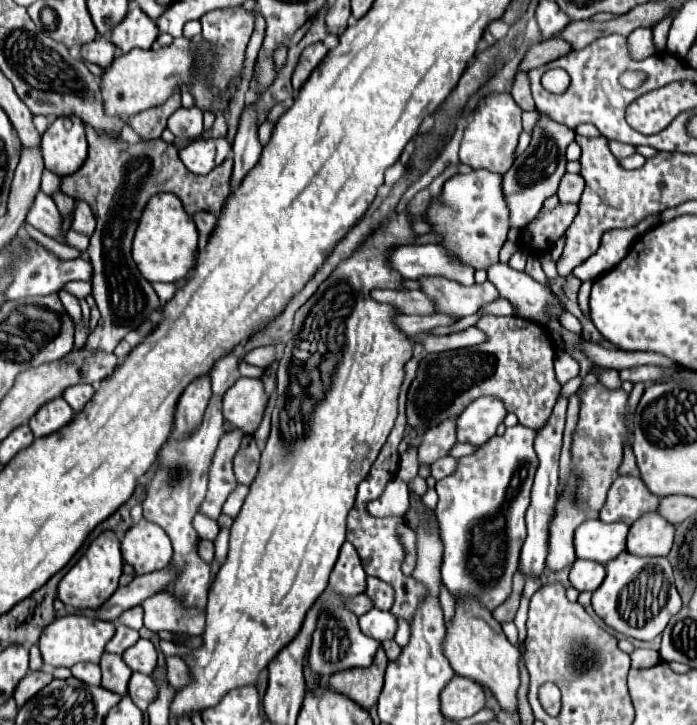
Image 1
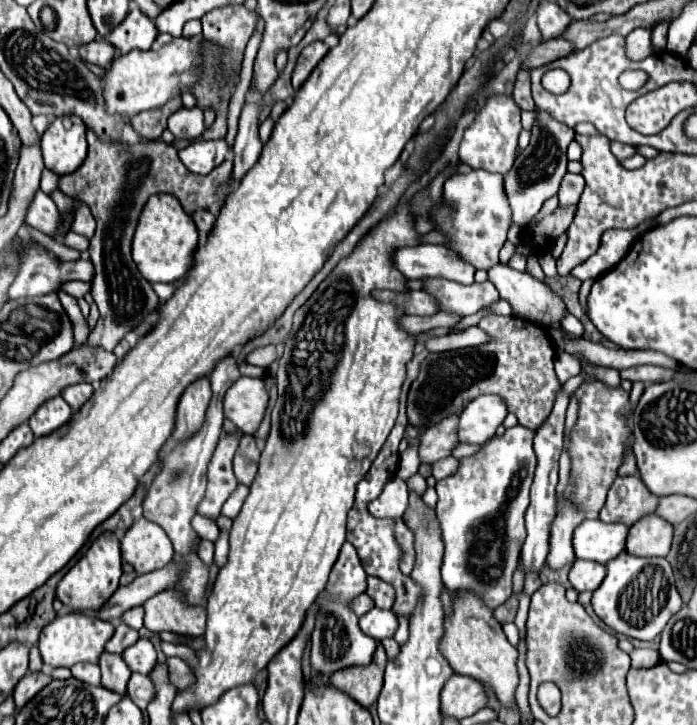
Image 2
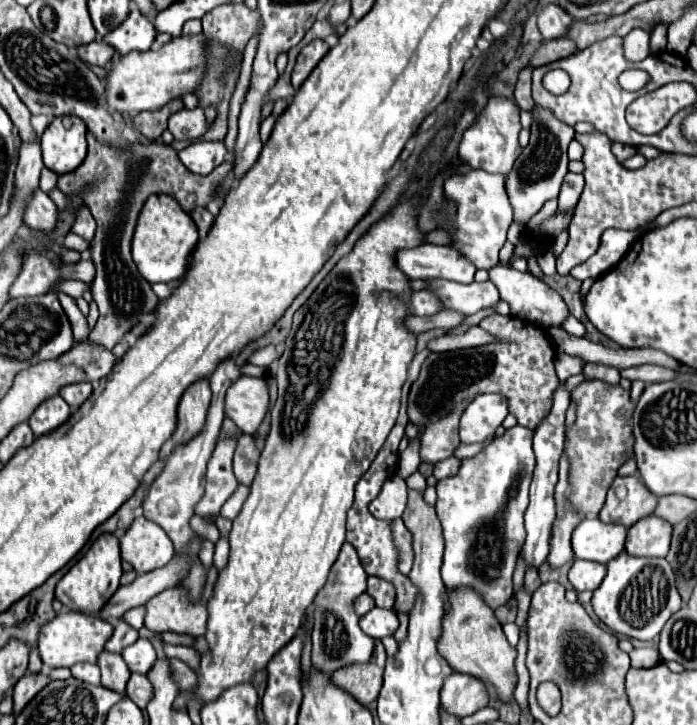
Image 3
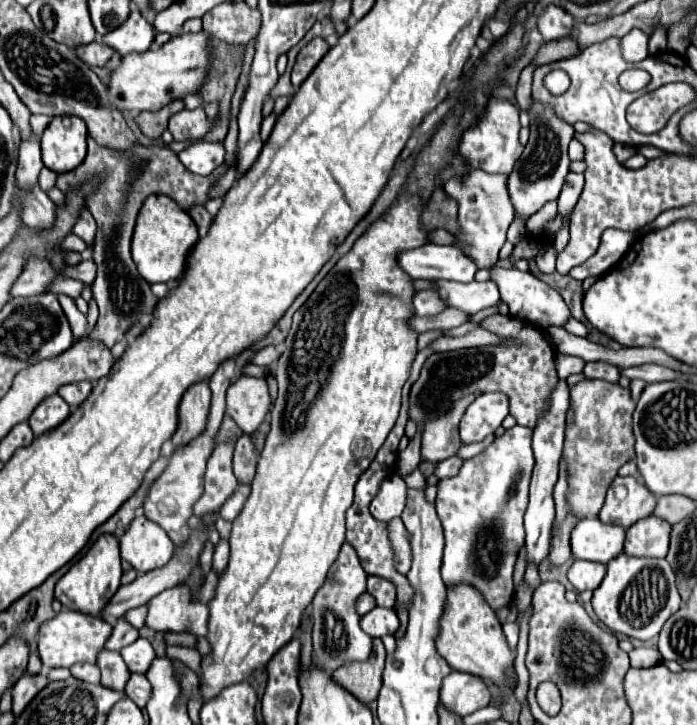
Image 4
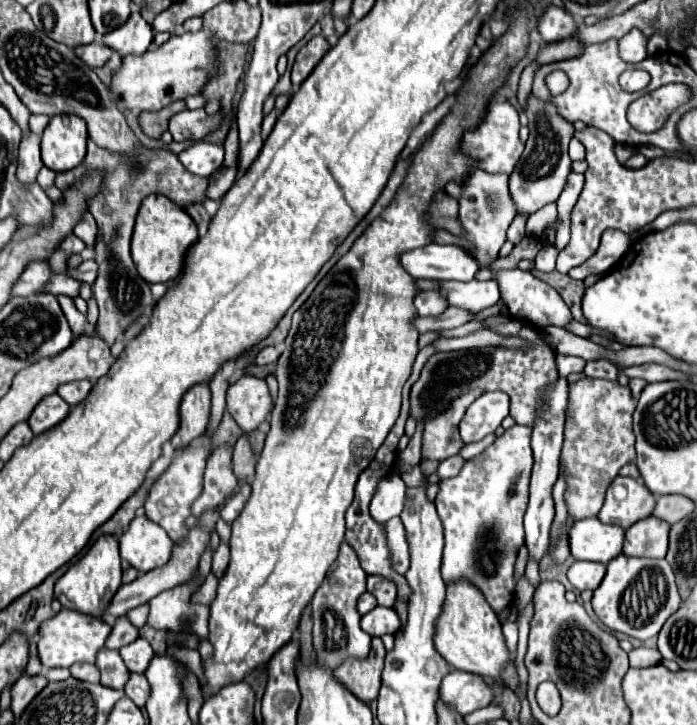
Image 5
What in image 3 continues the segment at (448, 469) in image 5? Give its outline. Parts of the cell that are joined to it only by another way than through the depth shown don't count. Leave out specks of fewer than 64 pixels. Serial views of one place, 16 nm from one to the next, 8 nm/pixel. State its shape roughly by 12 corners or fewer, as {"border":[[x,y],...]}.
{"border":[[450,456],[434,466],[438,480],[454,476],[460,468],[460,458]]}

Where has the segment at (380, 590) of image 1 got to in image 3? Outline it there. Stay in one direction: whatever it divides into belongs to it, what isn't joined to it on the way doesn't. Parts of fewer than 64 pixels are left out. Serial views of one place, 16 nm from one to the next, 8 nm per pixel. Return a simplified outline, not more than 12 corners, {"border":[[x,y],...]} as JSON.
{"border":[[368,576],[368,594],[380,608],[394,606],[396,590]]}

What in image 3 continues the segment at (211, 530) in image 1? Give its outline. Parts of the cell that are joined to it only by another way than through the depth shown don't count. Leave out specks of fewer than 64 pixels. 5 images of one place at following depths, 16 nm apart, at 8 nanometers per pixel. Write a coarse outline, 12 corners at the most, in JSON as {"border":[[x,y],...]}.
{"border":[[194,515],[190,526],[214,544],[220,538],[215,523]]}

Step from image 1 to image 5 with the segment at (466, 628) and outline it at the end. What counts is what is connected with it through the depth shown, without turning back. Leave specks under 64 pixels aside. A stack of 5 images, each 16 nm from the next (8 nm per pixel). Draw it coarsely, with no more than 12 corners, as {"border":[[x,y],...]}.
{"border":[[466,580],[446,584],[436,650],[502,680],[514,660],[496,612]]}

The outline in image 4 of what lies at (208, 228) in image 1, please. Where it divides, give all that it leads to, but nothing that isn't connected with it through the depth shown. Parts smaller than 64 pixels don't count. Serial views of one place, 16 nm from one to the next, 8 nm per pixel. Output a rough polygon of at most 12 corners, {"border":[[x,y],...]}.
{"border":[[192,206],[188,214],[200,236],[208,232],[212,216],[204,206]]}

